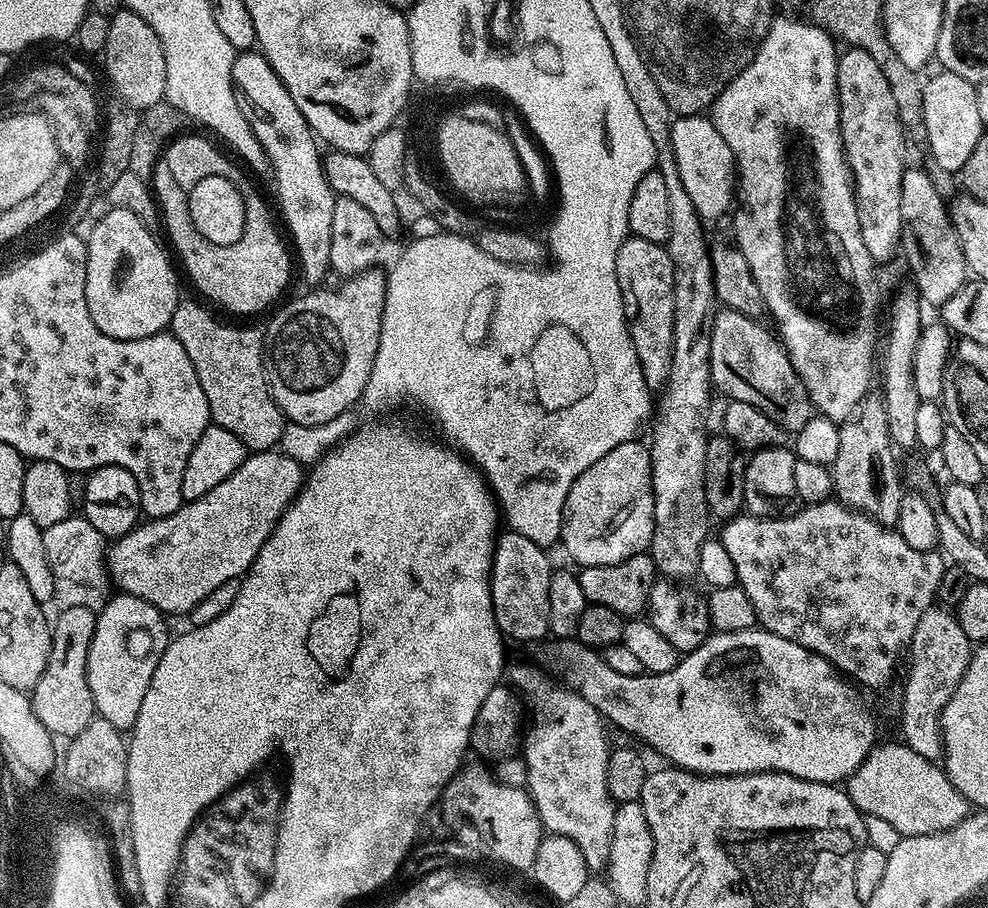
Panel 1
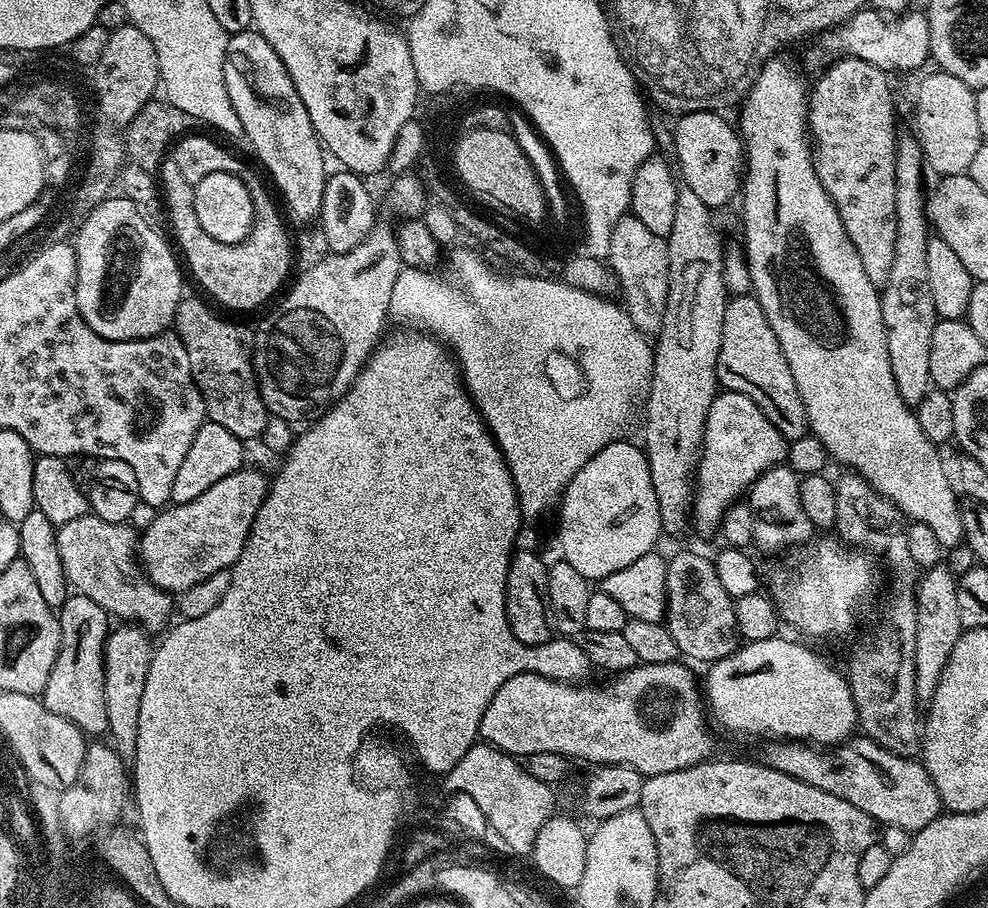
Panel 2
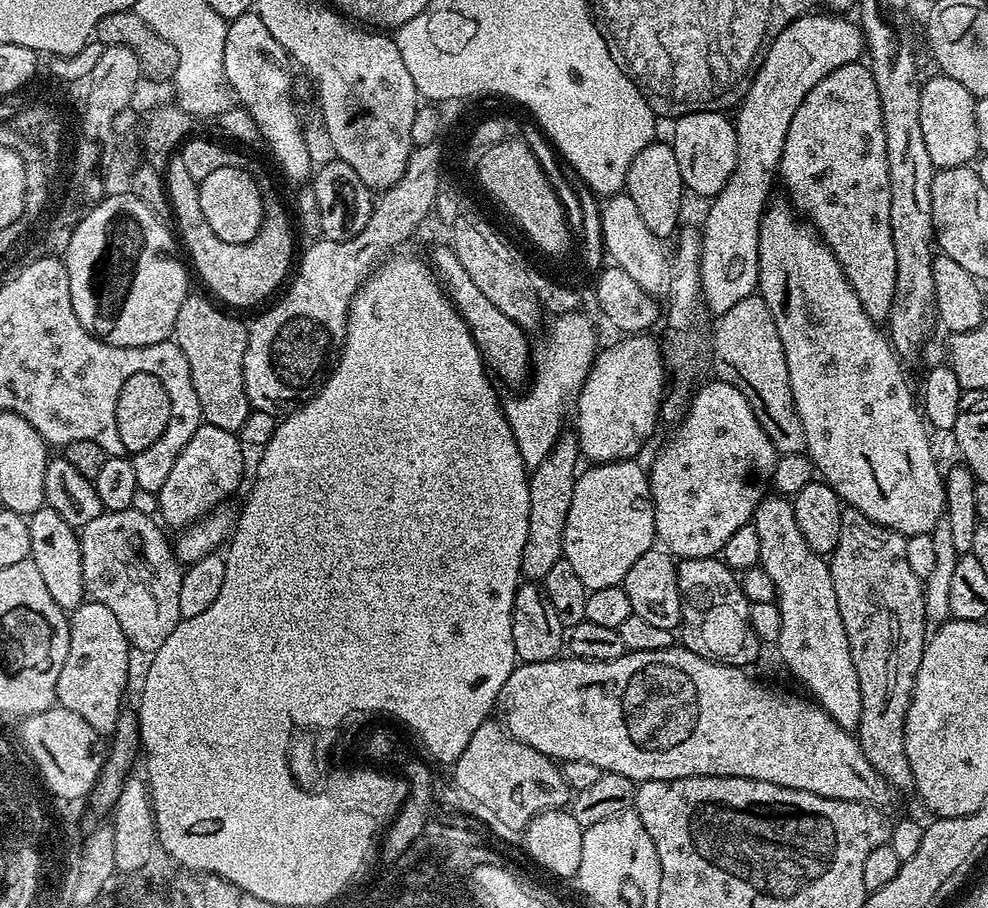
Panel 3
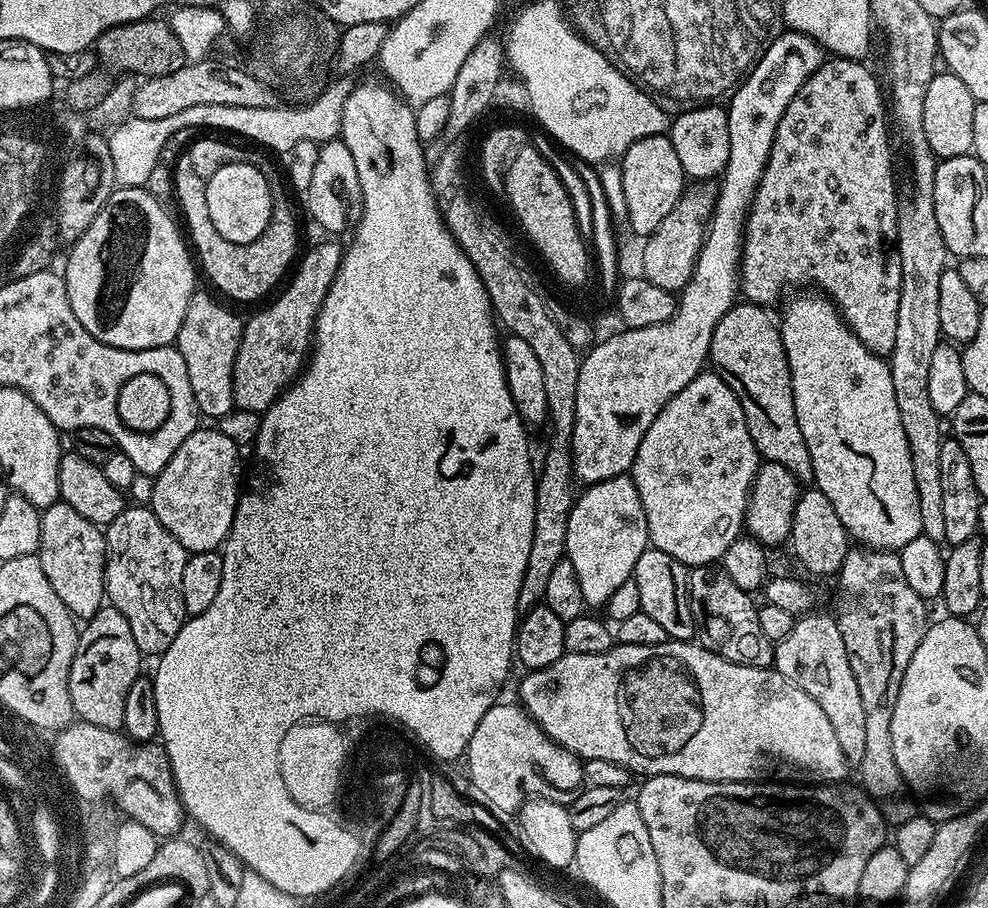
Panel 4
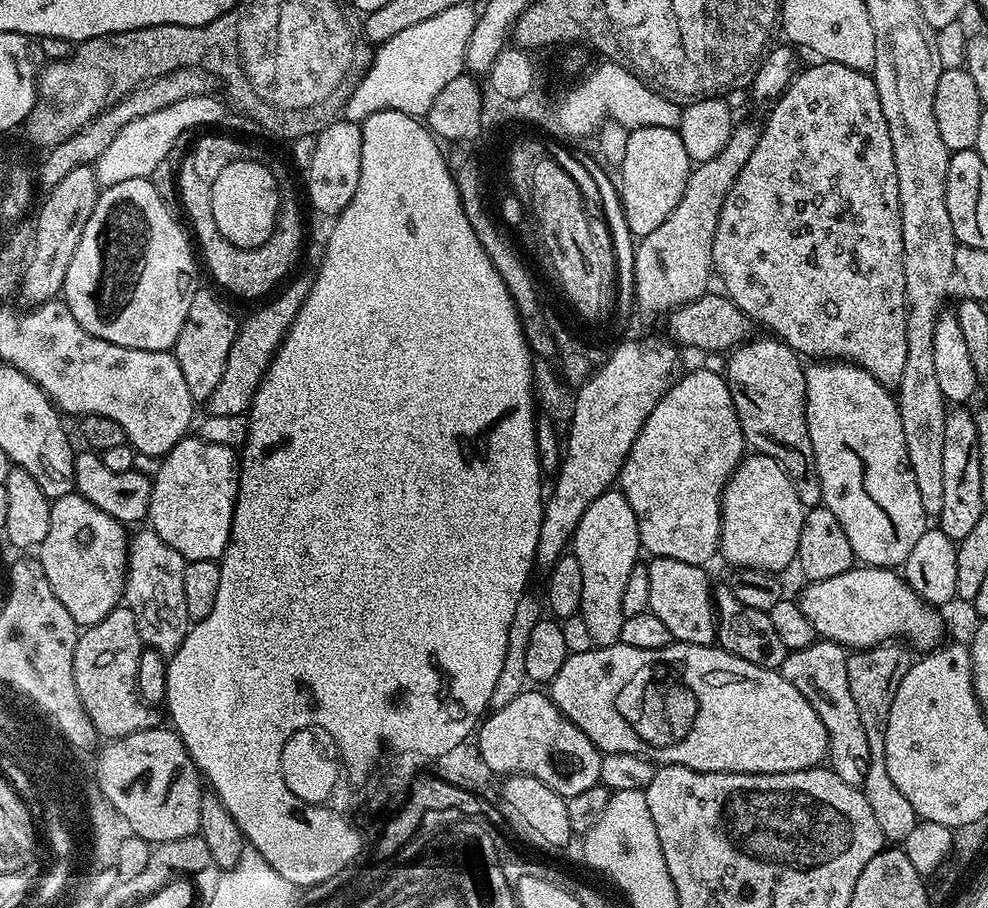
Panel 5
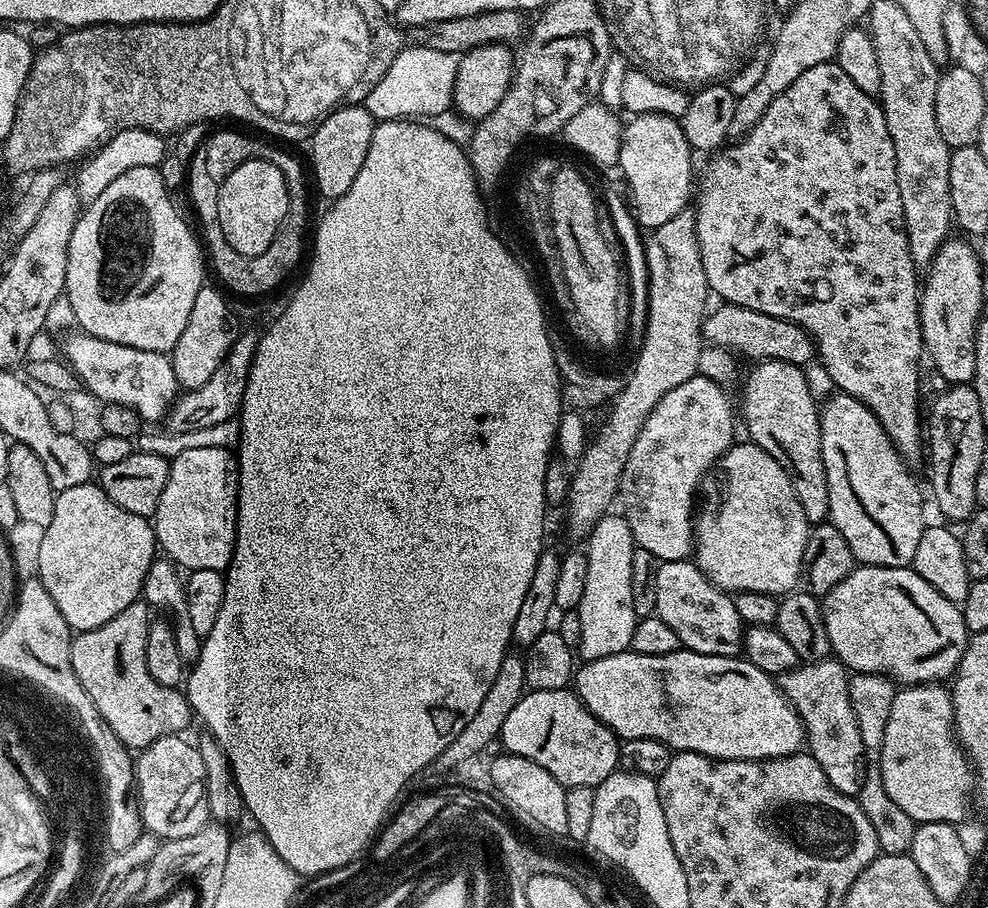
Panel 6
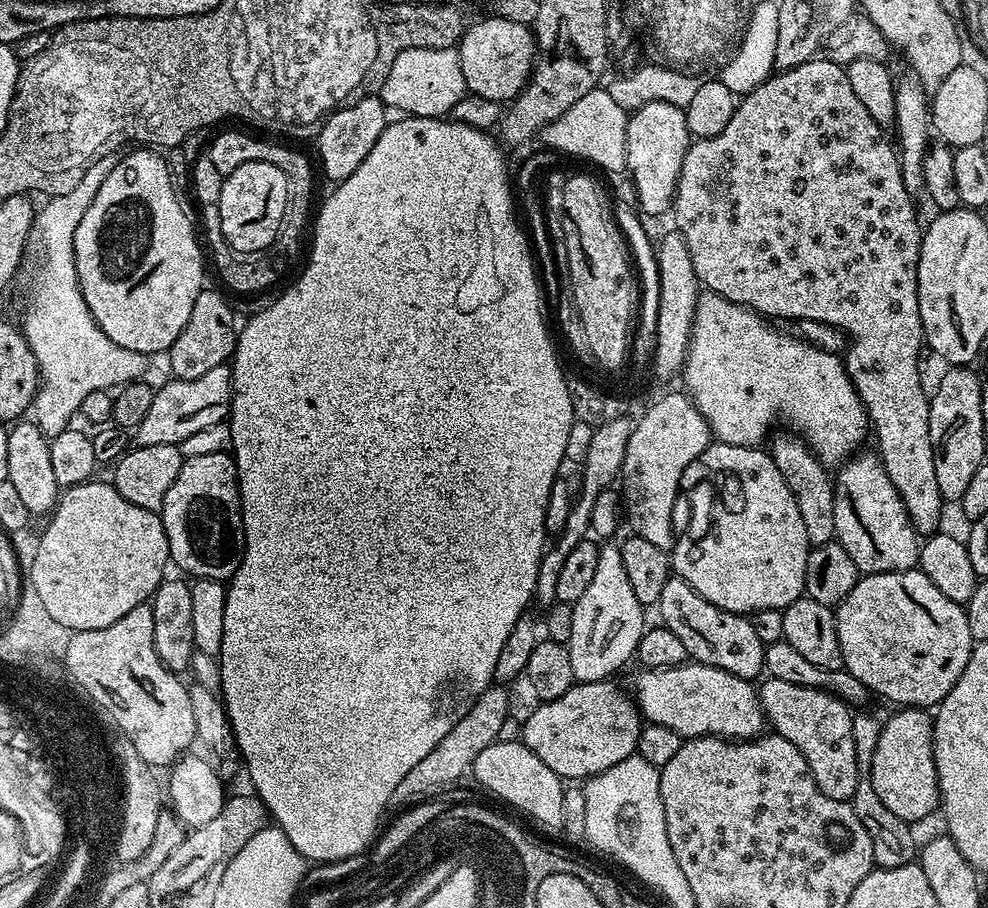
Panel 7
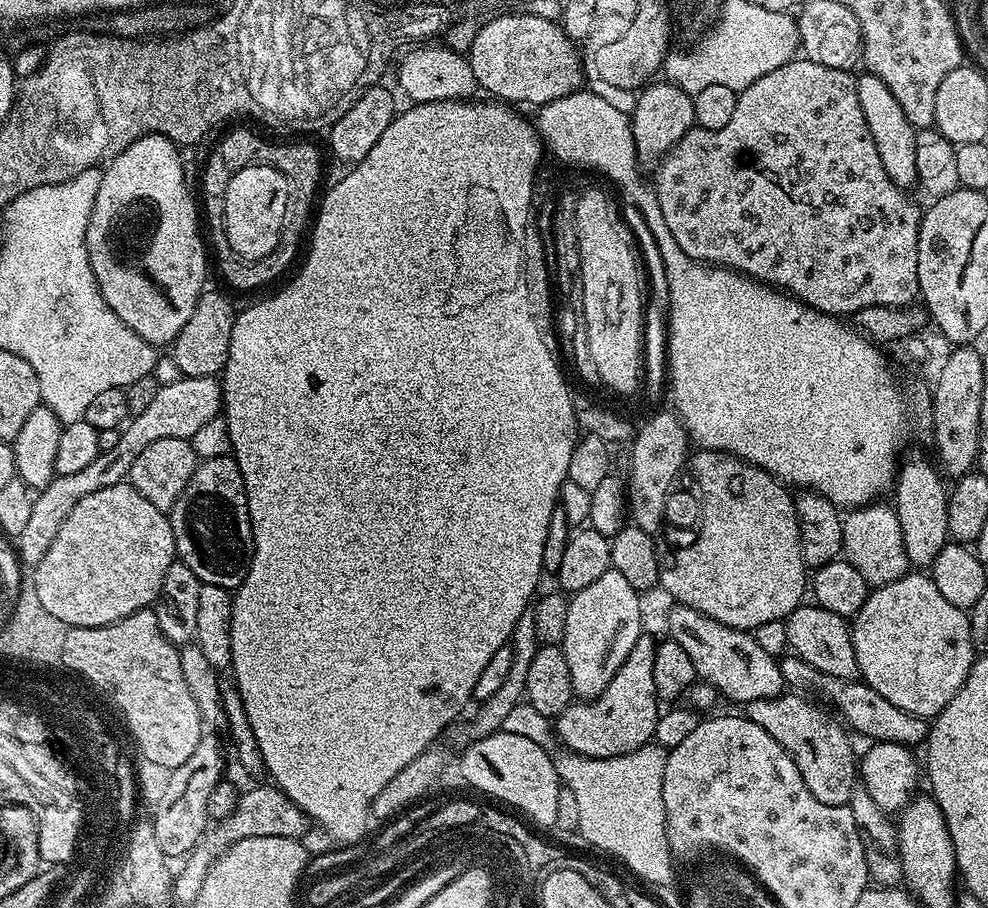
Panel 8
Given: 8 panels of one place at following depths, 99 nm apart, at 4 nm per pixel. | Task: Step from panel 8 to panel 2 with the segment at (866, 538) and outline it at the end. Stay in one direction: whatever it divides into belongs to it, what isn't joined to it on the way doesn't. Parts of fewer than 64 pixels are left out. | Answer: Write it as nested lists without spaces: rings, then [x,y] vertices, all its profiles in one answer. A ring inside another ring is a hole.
[[[781,58],[767,60],[762,70],[756,75],[756,81],[739,105],[740,124],[738,131],[740,139],[746,149],[746,171],[742,176],[742,197],[744,205],[740,208],[740,216],[744,219],[744,244],[742,251],[748,258],[748,269],[752,279],[751,291],[756,301],[762,306],[774,334],[778,338],[778,346],[782,346],[782,354],[786,354],[786,362],[790,366],[790,374],[794,374],[794,382],[798,386],[798,394],[802,394],[802,402],[806,406],[808,426],[811,435],[816,436],[826,446],[829,457],[840,464],[845,464],[845,469],[859,474],[870,482],[874,490],[878,490],[898,510],[903,512],[909,521],[930,526],[934,534],[938,534],[938,542],[945,550],[961,544],[964,539],[962,534],[962,516],[960,514],[960,500],[953,481],[944,473],[944,464],[940,461],[941,449],[926,438],[922,426],[918,426],[913,405],[902,402],[902,394],[898,394],[898,386],[894,386],[894,370],[890,370],[890,350],[886,346],[886,326],[882,322],[882,306],[880,305],[881,289],[870,278],[866,278],[866,270],[862,266],[862,258],[858,258],[858,250],[854,250],[854,242],[850,242],[850,234],[846,234],[846,226],[830,198],[830,194],[822,186],[812,161],[813,145],[810,143],[808,130],[808,98],[809,85],[804,85],[802,77],[796,73],[792,64],[787,64]]]

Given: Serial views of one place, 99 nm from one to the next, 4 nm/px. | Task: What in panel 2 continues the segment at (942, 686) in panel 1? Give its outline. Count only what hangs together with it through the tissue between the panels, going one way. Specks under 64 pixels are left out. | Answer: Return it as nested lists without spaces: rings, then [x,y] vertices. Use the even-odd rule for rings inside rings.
[[[941,562],[927,569],[919,577],[914,591],[916,613],[918,614],[918,626],[914,638],[916,699],[920,702],[927,702],[931,700],[934,690],[942,678],[942,670],[950,658],[950,650],[954,650],[954,642],[958,642],[962,631],[958,618],[956,575],[948,569],[947,563]]]

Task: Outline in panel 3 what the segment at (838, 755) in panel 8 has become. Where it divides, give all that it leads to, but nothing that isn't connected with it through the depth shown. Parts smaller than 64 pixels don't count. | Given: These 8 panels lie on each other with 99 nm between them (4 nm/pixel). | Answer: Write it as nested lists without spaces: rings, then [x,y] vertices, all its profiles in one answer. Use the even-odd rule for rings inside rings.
[[[768,494],[756,507],[754,523],[758,530],[760,547],[759,567],[770,574],[773,589],[778,593],[782,614],[782,634],[778,634],[775,647],[780,651],[780,660],[792,671],[798,683],[804,684],[812,694],[811,699],[823,708],[824,713],[838,726],[855,733],[862,718],[862,690],[858,686],[858,670],[854,670],[854,658],[850,654],[850,642],[846,638],[846,626],[842,626],[842,614],[838,614],[838,594],[834,594],[834,582],[830,578],[828,560],[821,553],[810,550],[802,530],[798,530],[798,518],[791,499],[784,494]]]

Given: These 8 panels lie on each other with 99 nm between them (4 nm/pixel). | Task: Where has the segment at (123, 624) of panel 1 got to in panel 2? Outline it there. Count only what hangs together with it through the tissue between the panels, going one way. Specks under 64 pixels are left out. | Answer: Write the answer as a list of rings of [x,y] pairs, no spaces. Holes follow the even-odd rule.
[[[131,622],[116,627],[109,631],[108,640],[104,643],[107,735],[119,754],[120,761],[126,766],[132,766],[136,762],[138,710],[142,706],[142,690],[146,690],[146,674],[150,670],[154,644],[153,641],[148,641],[151,640],[149,633]]]

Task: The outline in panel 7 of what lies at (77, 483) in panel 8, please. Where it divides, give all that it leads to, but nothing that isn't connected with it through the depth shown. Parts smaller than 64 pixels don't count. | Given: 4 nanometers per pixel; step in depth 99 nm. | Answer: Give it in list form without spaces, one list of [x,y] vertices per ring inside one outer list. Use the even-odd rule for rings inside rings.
[[[228,364],[214,366],[214,370],[202,374],[202,378],[172,378],[169,381],[169,384],[155,389],[146,418],[134,429],[134,440],[139,446],[178,446],[183,440],[190,438],[190,434],[206,430],[206,426],[225,423],[232,411],[232,369]]]

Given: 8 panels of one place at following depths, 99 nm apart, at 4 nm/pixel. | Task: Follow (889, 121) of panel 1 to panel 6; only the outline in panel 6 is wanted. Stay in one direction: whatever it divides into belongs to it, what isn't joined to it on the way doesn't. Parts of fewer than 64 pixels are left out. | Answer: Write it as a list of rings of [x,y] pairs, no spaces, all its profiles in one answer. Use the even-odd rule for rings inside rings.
[[[829,62],[827,64],[819,64],[818,66],[810,66],[810,70],[806,70],[806,74],[802,74],[793,82],[793,84],[786,86],[784,93],[778,98],[774,98],[774,102],[770,102],[770,106],[767,107],[766,112],[762,114],[762,118],[758,118],[758,122],[749,132],[744,133],[743,136],[732,143],[719,149],[719,151],[709,159],[713,160],[705,166],[704,173],[702,173],[701,176],[699,173],[698,191],[694,196],[698,250],[702,254],[702,270],[706,270],[706,282],[708,283],[709,289],[711,289],[715,295],[717,292],[717,294],[720,295],[719,299],[725,304],[746,306],[746,310],[758,310],[758,314],[770,314],[774,318],[792,320],[798,326],[805,328],[806,331],[811,334],[812,341],[816,344],[816,356],[818,357],[818,360],[821,360],[821,362],[824,363],[825,374],[828,375],[838,387],[840,387],[837,389],[839,389],[843,395],[858,398],[858,402],[865,404],[865,406],[878,418],[878,422],[882,422],[882,430],[886,430],[890,442],[894,442],[894,446],[898,450],[898,454],[903,458],[904,463],[909,466],[916,466],[916,463],[920,460],[920,455],[923,453],[925,455],[926,452],[925,445],[922,443],[922,412],[920,416],[920,356],[922,360],[922,357],[926,352],[924,335],[922,334],[922,326],[920,325],[920,293],[922,288],[918,283],[918,276],[916,280],[918,266],[910,254],[910,246],[908,245],[908,239],[906,238],[906,230],[904,229],[902,194],[898,194],[898,174],[896,173],[896,159],[894,158],[894,142],[890,142],[890,130],[886,130],[886,118],[884,117],[884,111],[880,108],[879,99],[877,99],[876,96],[871,96],[862,90],[858,90],[858,85],[851,80],[850,74],[846,74],[846,70],[842,70],[840,64]]]

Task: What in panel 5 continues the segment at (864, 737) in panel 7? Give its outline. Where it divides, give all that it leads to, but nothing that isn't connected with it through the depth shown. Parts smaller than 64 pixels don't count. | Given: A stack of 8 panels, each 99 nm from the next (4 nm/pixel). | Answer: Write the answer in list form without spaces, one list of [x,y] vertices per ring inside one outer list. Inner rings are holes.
[[[900,642],[875,644],[872,648],[853,651],[846,666],[846,678],[850,678],[850,694],[854,697],[854,706],[858,706],[858,718],[862,718],[862,730],[866,730],[866,742],[870,746],[870,762],[862,791],[866,802],[870,802],[870,810],[878,827],[882,829],[885,841],[888,842],[902,842],[918,823],[914,806],[910,806],[910,801],[898,790],[898,786],[894,786],[890,774],[886,774],[884,761],[886,722],[890,718],[894,694],[898,694],[898,686],[902,686],[902,678],[906,678],[910,663],[907,651],[909,649]]]

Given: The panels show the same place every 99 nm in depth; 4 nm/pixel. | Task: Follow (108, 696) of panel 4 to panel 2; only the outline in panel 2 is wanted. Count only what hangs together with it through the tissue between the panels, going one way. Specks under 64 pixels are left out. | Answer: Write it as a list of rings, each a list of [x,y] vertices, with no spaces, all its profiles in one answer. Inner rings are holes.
[[[79,594],[69,595],[68,601],[58,609],[58,615],[60,649],[58,658],[54,658],[54,670],[50,670],[50,678],[46,678],[42,693],[44,705],[54,714],[66,718],[89,737],[103,737],[108,731],[104,643],[108,640],[110,617],[102,610],[102,606],[98,606],[98,602],[90,602],[90,598]]]

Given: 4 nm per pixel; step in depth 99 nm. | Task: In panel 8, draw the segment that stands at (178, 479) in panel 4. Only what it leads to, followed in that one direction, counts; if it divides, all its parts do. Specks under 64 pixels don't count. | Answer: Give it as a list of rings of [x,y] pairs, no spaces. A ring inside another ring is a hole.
[[[231,455],[200,460],[186,490],[174,502],[170,513],[176,555],[183,564],[198,574],[201,584],[213,584],[229,590],[240,587],[252,561],[254,542],[250,510],[242,470]]]

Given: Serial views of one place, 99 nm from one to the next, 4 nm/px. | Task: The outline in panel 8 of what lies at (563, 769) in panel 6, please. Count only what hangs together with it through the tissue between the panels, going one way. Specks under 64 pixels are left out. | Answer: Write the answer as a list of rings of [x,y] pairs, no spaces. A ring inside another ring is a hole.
[[[642,634],[638,642],[634,642],[634,650],[622,662],[618,674],[610,678],[610,686],[602,690],[602,694],[594,700],[587,702],[573,702],[567,710],[554,720],[554,736],[557,741],[561,740],[563,747],[570,752],[576,752],[580,756],[590,758],[614,758],[622,754],[630,754],[638,750],[642,745],[649,743],[656,735],[656,724],[662,715],[661,701],[656,698],[654,686],[654,654],[656,653],[657,641],[651,640],[648,634]]]

